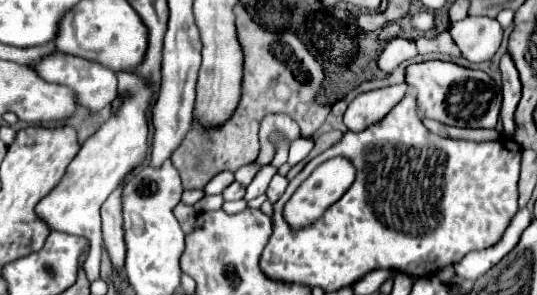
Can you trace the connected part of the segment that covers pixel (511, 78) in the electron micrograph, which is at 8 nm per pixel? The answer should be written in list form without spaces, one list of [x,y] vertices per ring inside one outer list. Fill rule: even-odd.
[[[506,53],[500,61],[500,71],[502,71],[502,111],[500,111],[500,119],[504,123],[504,133],[514,133],[516,123],[514,123],[514,111],[518,107],[520,101],[520,79],[518,79],[518,71],[510,59],[510,55]]]

